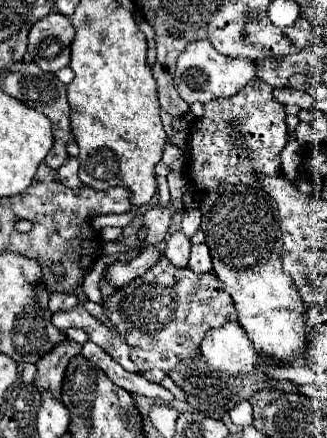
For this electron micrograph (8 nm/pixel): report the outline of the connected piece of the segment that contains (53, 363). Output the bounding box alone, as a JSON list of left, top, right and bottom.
[34,341,80,399]

